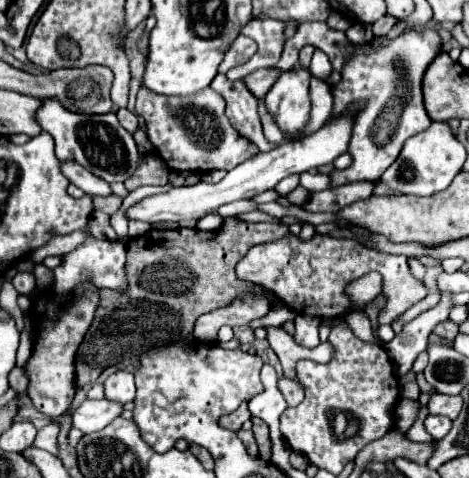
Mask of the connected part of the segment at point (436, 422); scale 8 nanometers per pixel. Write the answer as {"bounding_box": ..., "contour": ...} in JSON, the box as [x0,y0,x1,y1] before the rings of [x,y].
{"bounding_box":[424,416,452,440],"contour":[[[426,416],[426,420],[424,420],[424,428],[426,428],[426,432],[428,432],[428,434],[430,434],[434,440],[444,438],[444,436],[448,434],[450,426],[452,426],[452,420],[448,420],[448,418]]]}

